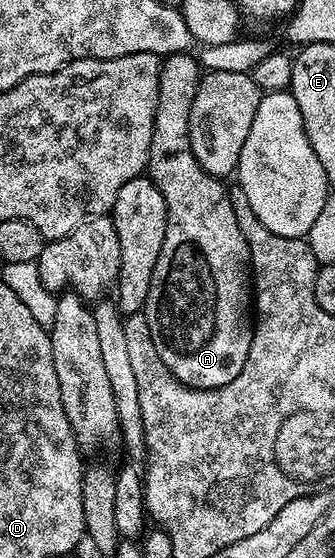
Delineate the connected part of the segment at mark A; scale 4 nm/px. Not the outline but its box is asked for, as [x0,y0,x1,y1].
[142,52,254,388]

